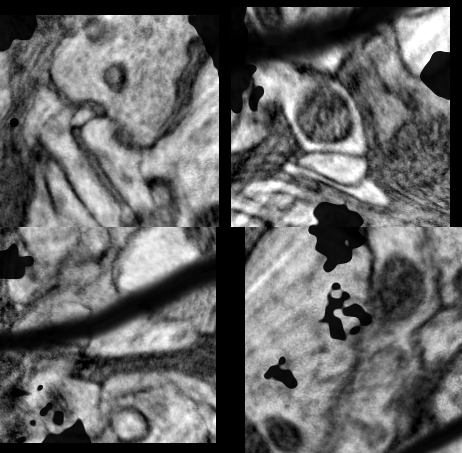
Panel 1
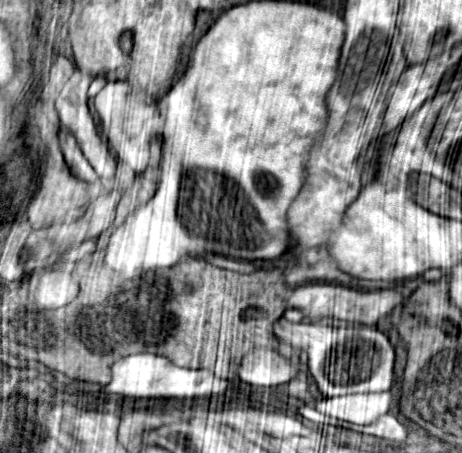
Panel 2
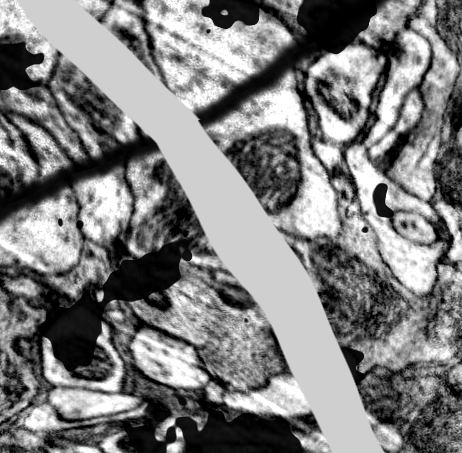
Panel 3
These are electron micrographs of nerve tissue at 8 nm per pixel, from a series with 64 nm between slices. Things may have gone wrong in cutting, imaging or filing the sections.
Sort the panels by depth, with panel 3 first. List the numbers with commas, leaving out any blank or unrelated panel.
3, 2, 1

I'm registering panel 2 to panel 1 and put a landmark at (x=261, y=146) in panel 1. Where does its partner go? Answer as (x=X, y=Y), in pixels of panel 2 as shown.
(x=278, y=387)

